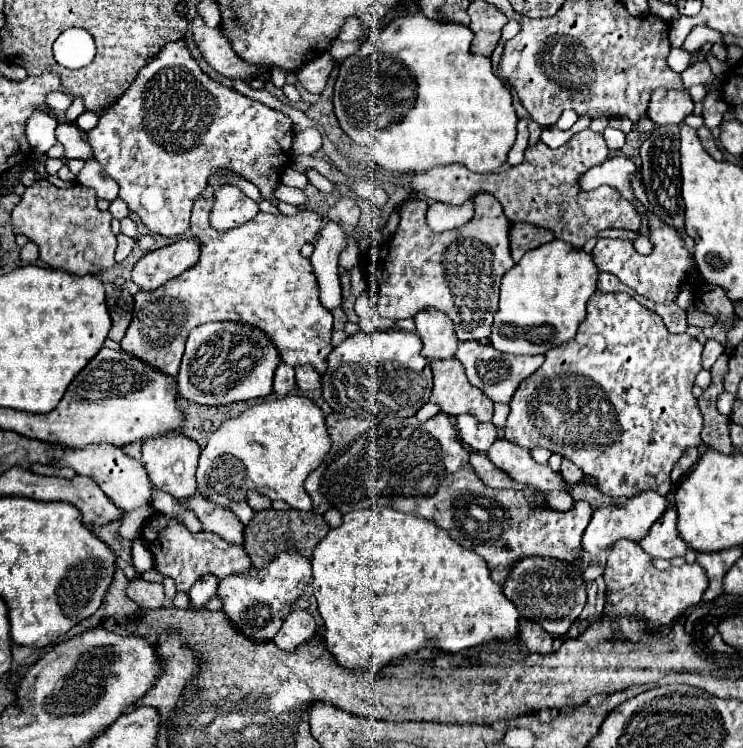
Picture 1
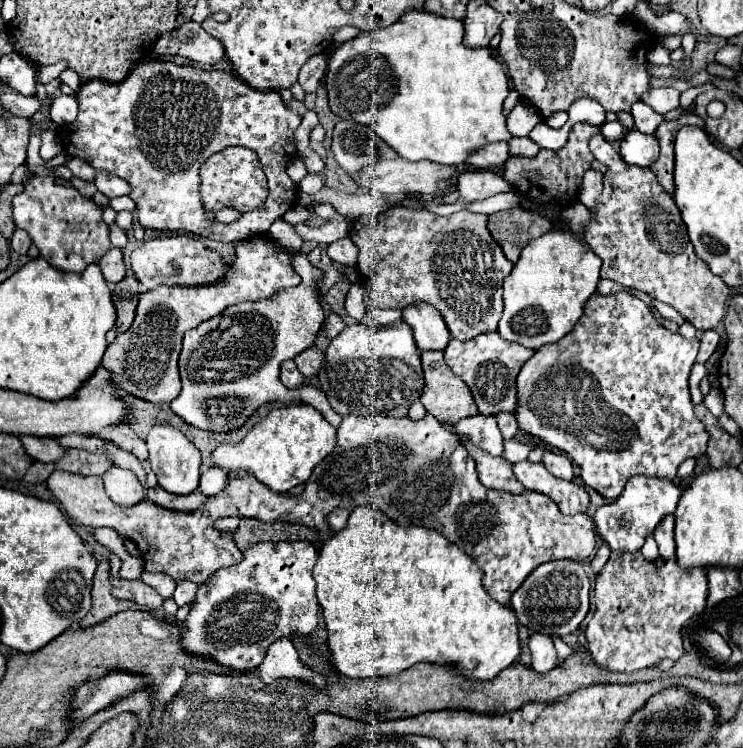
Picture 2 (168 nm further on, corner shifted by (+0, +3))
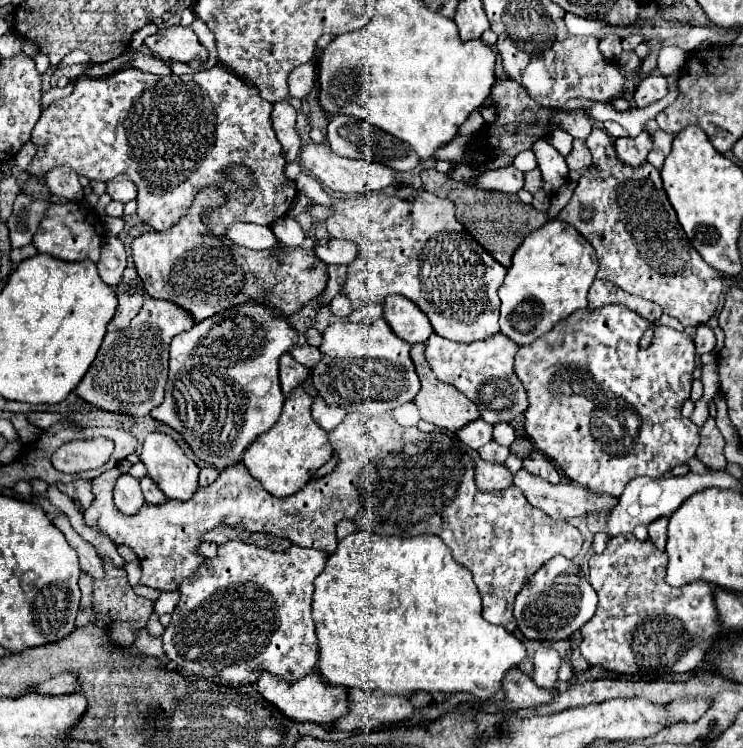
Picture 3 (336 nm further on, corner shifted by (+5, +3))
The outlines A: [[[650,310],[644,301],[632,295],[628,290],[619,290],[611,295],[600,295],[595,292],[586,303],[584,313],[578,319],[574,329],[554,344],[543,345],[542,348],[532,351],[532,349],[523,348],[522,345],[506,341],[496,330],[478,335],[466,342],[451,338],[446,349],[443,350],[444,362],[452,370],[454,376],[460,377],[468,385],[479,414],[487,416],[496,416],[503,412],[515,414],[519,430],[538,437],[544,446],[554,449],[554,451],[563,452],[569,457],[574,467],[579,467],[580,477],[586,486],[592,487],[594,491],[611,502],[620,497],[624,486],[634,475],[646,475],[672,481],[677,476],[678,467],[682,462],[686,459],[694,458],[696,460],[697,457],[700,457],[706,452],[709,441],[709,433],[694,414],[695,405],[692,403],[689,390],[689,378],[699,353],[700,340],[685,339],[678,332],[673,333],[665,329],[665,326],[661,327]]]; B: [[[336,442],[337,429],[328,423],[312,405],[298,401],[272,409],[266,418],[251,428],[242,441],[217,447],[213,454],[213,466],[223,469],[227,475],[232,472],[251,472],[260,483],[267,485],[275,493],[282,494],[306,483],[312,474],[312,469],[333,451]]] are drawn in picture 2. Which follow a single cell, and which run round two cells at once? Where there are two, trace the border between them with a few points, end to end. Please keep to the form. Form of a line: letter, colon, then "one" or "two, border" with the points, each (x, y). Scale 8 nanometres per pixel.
A: two, border (534, 351), (523, 363), (516, 375), (517, 403), (514, 409), (515, 413)
B: one

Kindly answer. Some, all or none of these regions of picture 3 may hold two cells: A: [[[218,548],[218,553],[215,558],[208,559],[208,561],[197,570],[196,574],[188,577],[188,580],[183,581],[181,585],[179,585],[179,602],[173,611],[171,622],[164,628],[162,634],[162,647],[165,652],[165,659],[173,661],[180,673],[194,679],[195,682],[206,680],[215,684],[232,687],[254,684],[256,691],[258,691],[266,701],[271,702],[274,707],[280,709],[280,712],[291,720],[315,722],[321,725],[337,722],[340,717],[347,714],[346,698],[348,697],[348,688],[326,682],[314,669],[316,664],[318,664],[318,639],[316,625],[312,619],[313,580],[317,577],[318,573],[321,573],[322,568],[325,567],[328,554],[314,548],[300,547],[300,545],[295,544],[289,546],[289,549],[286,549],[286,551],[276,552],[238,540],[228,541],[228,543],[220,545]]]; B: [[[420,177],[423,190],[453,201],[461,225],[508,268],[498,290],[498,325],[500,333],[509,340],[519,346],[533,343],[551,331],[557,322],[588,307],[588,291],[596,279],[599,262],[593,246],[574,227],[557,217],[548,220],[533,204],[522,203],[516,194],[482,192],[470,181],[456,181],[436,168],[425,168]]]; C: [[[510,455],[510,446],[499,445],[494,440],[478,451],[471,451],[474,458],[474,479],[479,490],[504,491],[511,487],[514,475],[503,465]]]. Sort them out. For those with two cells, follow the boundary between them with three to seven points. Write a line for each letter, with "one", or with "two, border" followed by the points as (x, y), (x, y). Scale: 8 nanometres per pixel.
A: two, border (314, 671), (306, 672), (290, 681), (268, 669), (264, 669), (259, 674), (255, 684)
B: two, border (547, 219), (520, 243), (514, 251), (508, 267)
C: two, border (477, 451), (484, 460), (502, 464)

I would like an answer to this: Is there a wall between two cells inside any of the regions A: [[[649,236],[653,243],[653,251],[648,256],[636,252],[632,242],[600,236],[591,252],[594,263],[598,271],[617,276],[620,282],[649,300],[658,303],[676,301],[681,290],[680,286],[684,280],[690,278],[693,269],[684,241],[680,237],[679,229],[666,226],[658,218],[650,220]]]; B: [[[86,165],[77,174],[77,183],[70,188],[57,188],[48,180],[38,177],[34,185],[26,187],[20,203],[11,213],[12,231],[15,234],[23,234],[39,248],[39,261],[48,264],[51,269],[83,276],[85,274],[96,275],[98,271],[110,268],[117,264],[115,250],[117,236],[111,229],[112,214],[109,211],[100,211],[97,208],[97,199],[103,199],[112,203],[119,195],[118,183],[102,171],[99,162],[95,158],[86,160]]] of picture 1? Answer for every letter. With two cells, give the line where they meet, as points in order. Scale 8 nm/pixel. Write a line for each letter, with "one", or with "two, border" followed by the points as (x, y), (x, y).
A: one
B: two, border (77, 183), (89, 187), (97, 198)

